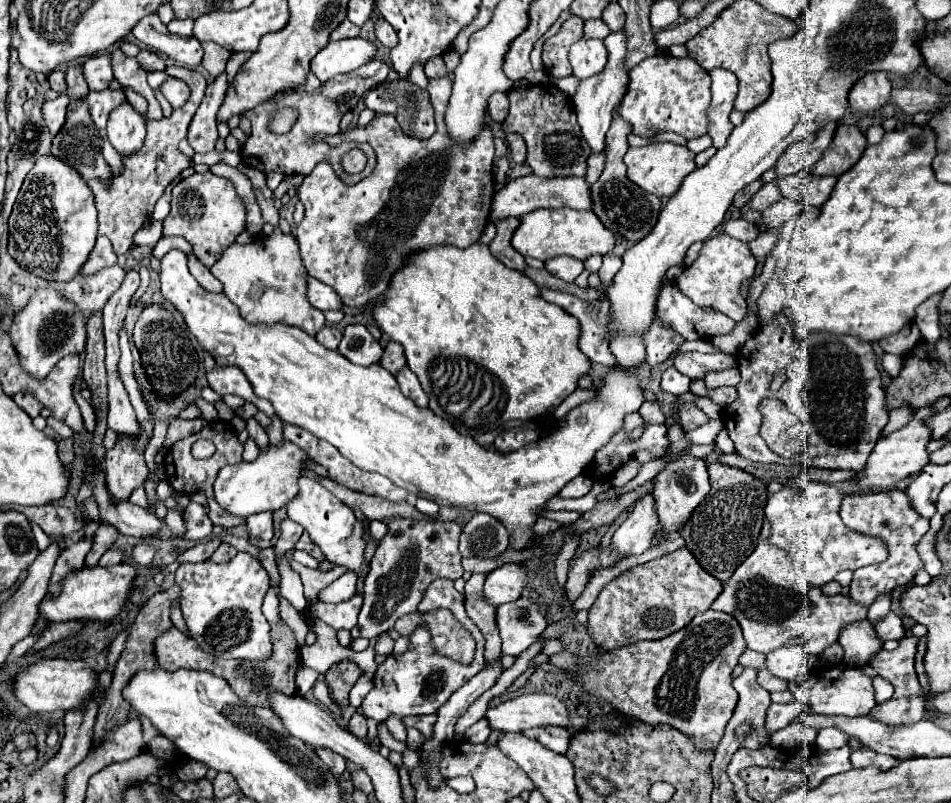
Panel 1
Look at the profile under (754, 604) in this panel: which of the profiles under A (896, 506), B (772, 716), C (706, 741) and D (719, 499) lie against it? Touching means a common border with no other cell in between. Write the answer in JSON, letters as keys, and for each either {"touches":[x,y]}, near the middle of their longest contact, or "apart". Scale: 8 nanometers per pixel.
{"A":{"touches":[857,602]},"B":"apart","C":{"touches":[737,622]},"D":{"touches":[742,562]}}

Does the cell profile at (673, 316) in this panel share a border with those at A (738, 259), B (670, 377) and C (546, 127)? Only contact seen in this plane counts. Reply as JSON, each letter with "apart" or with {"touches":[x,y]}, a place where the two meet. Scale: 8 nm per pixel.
{"A":{"touches":[701,305]},"B":"apart","C":"apart"}

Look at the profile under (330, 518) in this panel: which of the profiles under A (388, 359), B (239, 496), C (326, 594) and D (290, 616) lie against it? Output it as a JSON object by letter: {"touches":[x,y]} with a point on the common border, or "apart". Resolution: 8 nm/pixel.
{"A":"apart","B":{"touches":[297,491]},"C":{"touches":[353,572]},"D":"apart"}

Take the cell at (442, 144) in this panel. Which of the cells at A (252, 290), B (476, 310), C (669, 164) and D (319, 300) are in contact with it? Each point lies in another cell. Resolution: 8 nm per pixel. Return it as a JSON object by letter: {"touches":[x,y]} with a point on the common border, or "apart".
{"A":{"touches":[301,257]},"B":{"touches":[421,249]},"C":"apart","D":{"touches":[329,286]}}

